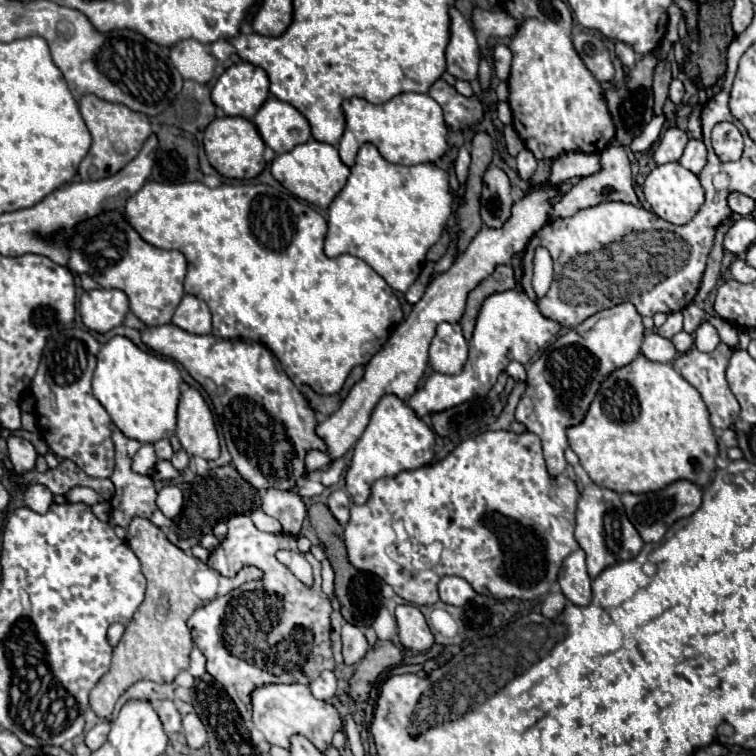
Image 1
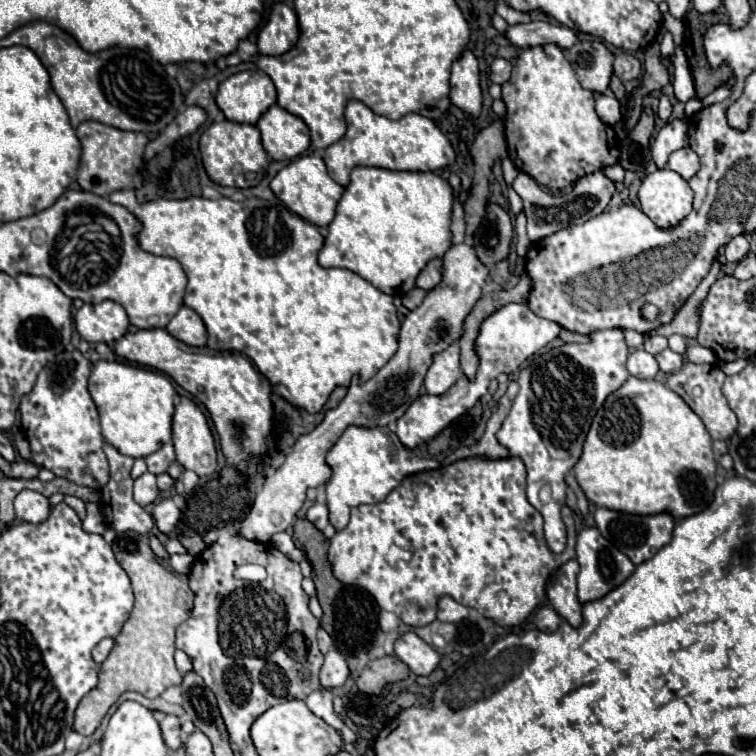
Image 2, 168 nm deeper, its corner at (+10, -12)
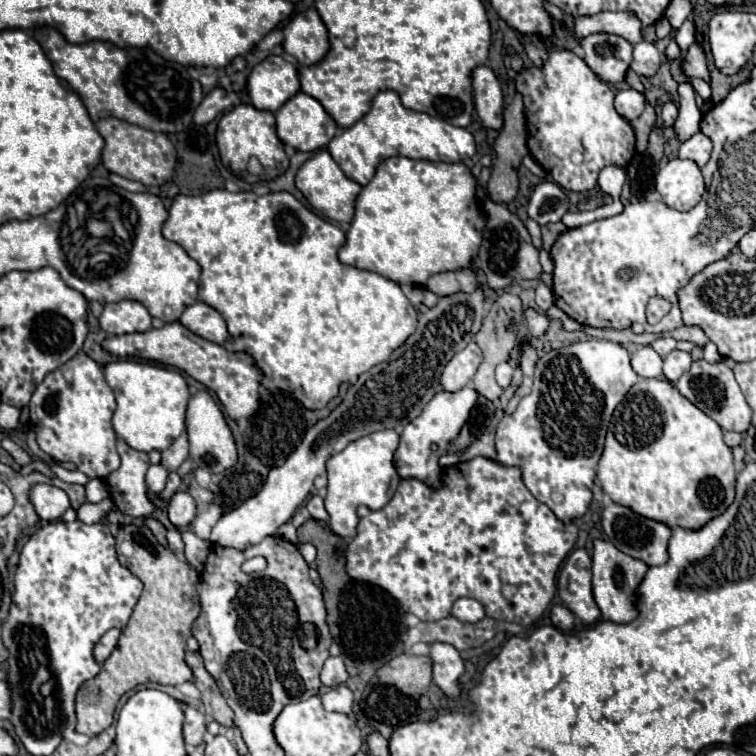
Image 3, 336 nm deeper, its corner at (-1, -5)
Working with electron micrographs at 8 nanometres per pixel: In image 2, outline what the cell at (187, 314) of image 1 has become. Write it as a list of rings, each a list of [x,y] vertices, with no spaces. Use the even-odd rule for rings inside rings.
[[[182,306],[176,316],[168,322],[166,330],[188,346],[204,346],[206,344],[206,328],[202,318],[188,306]]]

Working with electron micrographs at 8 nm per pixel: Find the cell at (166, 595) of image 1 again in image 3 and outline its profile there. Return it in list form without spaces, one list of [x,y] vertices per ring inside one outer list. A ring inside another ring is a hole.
[[[131,523],[119,529],[117,535],[117,557],[119,561],[143,583],[143,593],[133,609],[133,615],[123,629],[115,651],[103,663],[103,669],[97,677],[85,681],[79,687],[75,711],[77,711],[77,731],[83,735],[99,735],[113,723],[113,713],[117,701],[129,689],[143,683],[161,683],[161,685],[179,685],[191,681],[193,673],[185,663],[185,643],[191,637],[191,625],[197,619],[199,595],[197,583],[199,577],[181,561],[171,549],[159,545],[155,535],[143,523]],[[123,541],[131,541],[135,545],[135,553],[131,557],[121,555],[119,547]]]

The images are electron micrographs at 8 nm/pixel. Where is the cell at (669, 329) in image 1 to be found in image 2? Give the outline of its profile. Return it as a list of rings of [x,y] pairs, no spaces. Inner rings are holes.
[[[652,336],[650,340],[646,340],[644,342],[644,350],[646,352],[650,352],[650,354],[658,354],[658,352],[662,352],[664,348],[668,348],[668,340],[664,338],[664,336]]]

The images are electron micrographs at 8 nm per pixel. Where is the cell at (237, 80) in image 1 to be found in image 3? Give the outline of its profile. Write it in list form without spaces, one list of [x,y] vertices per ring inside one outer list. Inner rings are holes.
[[[267,57],[249,75],[247,95],[249,103],[257,109],[277,111],[289,97],[301,91],[297,65],[283,57]]]

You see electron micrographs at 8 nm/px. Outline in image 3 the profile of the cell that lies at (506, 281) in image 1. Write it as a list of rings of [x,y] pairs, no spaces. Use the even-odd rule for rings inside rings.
[[[505,291],[505,293],[491,305],[489,313],[487,313],[485,319],[483,319],[483,327],[481,327],[479,333],[475,335],[475,343],[479,343],[479,347],[481,347],[481,351],[483,351],[483,363],[481,363],[481,367],[477,369],[477,373],[475,373],[475,377],[473,377],[473,389],[475,389],[479,395],[487,397],[487,399],[493,401],[493,403],[501,397],[503,389],[497,385],[493,371],[495,371],[495,367],[497,367],[499,363],[505,363],[505,361],[511,359],[513,347],[523,339],[523,335],[525,335],[525,321],[523,321],[523,305],[521,305],[521,299],[519,299],[517,295]]]

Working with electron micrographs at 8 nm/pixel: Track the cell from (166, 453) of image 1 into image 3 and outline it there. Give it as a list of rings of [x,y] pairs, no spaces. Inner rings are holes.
[[[183,433],[181,437],[177,437],[169,449],[165,449],[163,453],[163,459],[161,459],[161,465],[167,469],[167,471],[177,471],[177,467],[189,457],[189,441],[187,441],[187,433]]]

